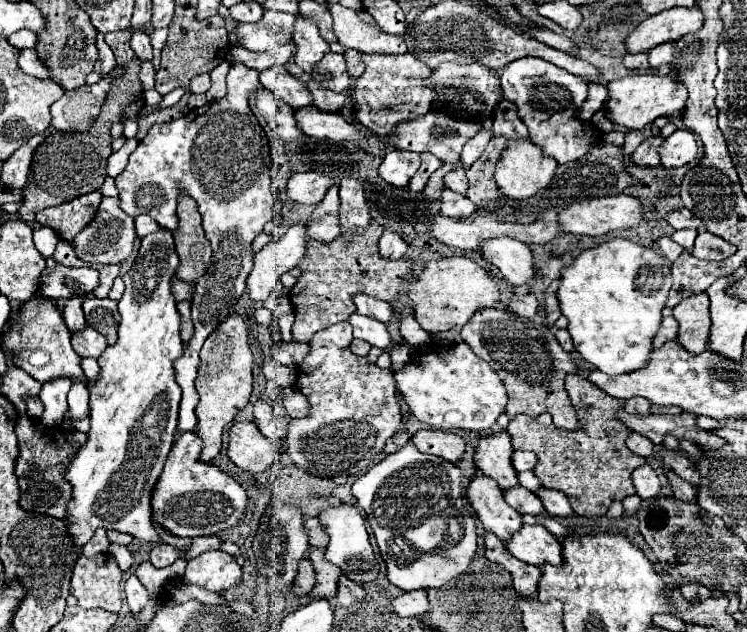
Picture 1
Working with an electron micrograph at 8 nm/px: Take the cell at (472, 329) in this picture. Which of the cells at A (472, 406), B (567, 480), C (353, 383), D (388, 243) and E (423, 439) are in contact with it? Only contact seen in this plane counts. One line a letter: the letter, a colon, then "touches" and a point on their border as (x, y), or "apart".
A: touches (491, 368)
B: touches (551, 413)
C: apart
D: apart
E: apart

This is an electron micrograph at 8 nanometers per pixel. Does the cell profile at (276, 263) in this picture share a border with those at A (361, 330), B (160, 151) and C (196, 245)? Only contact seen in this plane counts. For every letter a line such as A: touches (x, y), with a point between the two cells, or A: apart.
A: apart
B: touches (248, 272)
C: apart

